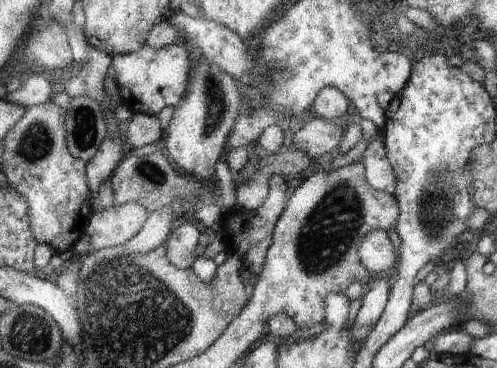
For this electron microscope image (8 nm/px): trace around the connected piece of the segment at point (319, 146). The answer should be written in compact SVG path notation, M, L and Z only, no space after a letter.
M308 115L306 124L295 132L289 145L304 151L311 159L327 152L335 153L342 146L344 133L340 129L329 124L327 119Z

